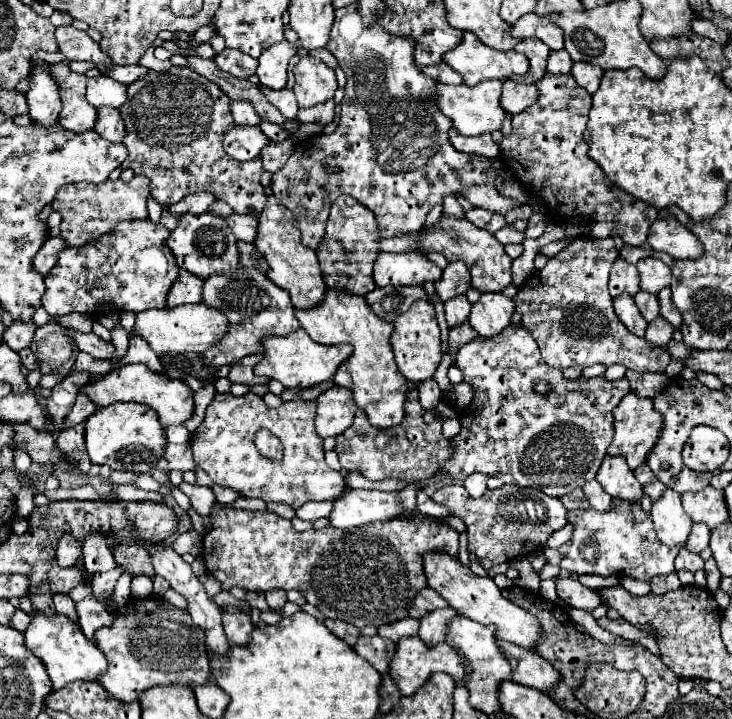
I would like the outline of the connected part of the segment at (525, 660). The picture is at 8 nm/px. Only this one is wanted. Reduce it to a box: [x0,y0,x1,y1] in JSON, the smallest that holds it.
[499,641,561,693]

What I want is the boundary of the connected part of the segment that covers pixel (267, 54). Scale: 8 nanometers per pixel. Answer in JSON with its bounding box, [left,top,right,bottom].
[255,41,297,89]

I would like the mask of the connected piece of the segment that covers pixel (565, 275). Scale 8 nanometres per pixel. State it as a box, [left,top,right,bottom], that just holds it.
[513,237,671,373]

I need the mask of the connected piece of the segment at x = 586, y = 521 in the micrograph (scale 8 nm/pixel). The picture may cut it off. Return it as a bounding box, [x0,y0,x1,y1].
[559,503,679,581]

